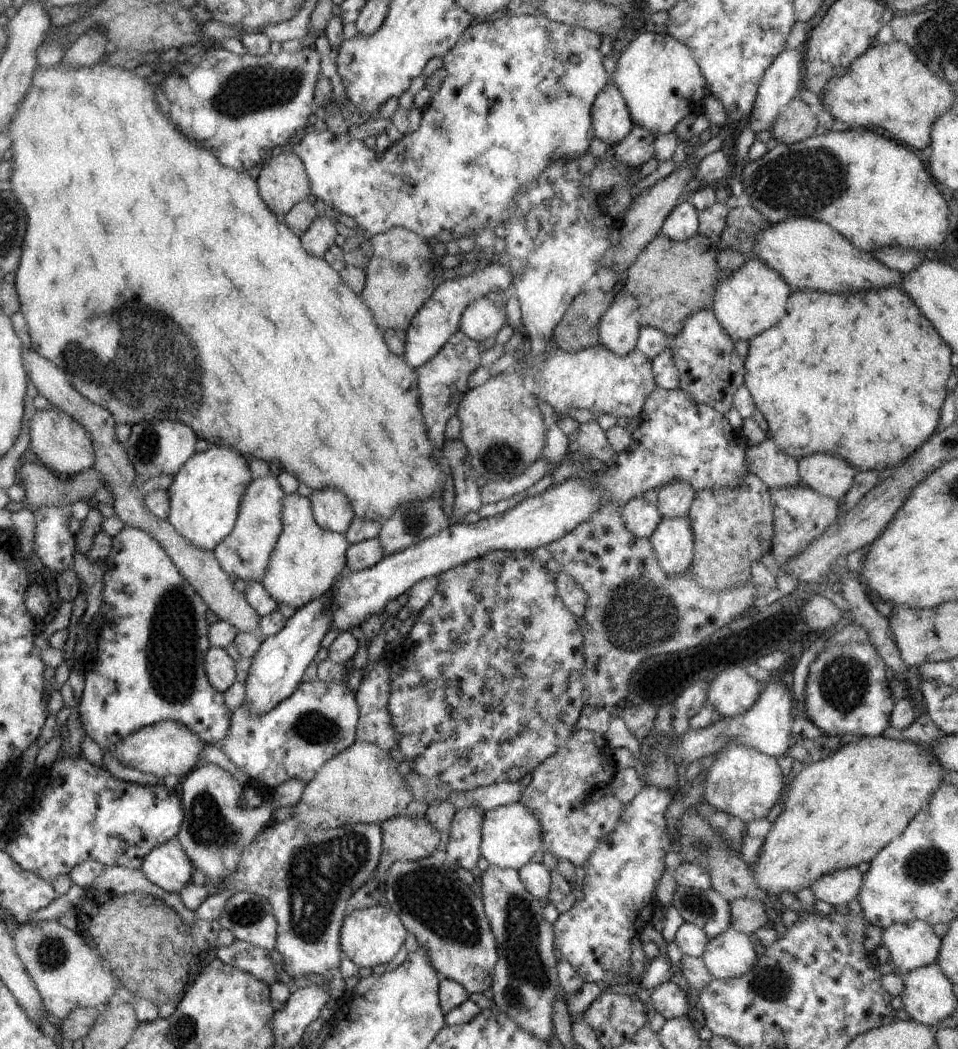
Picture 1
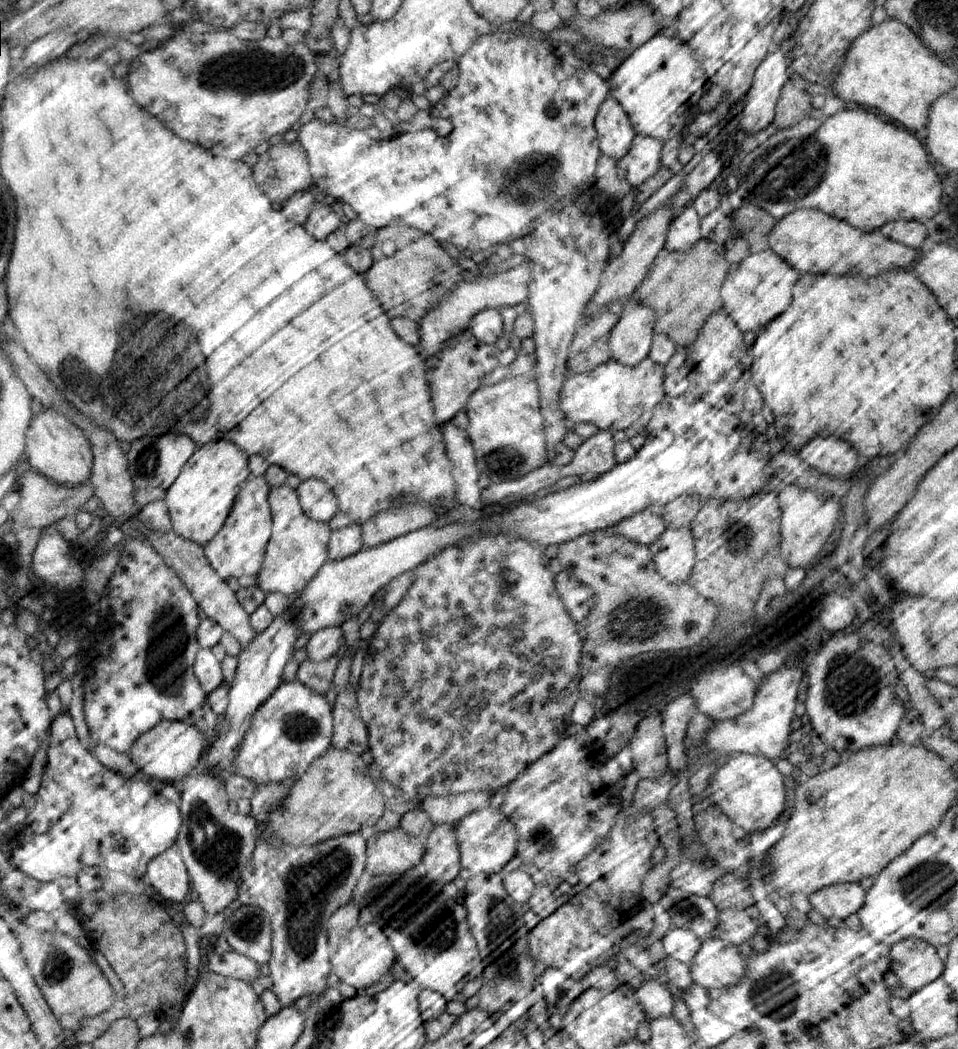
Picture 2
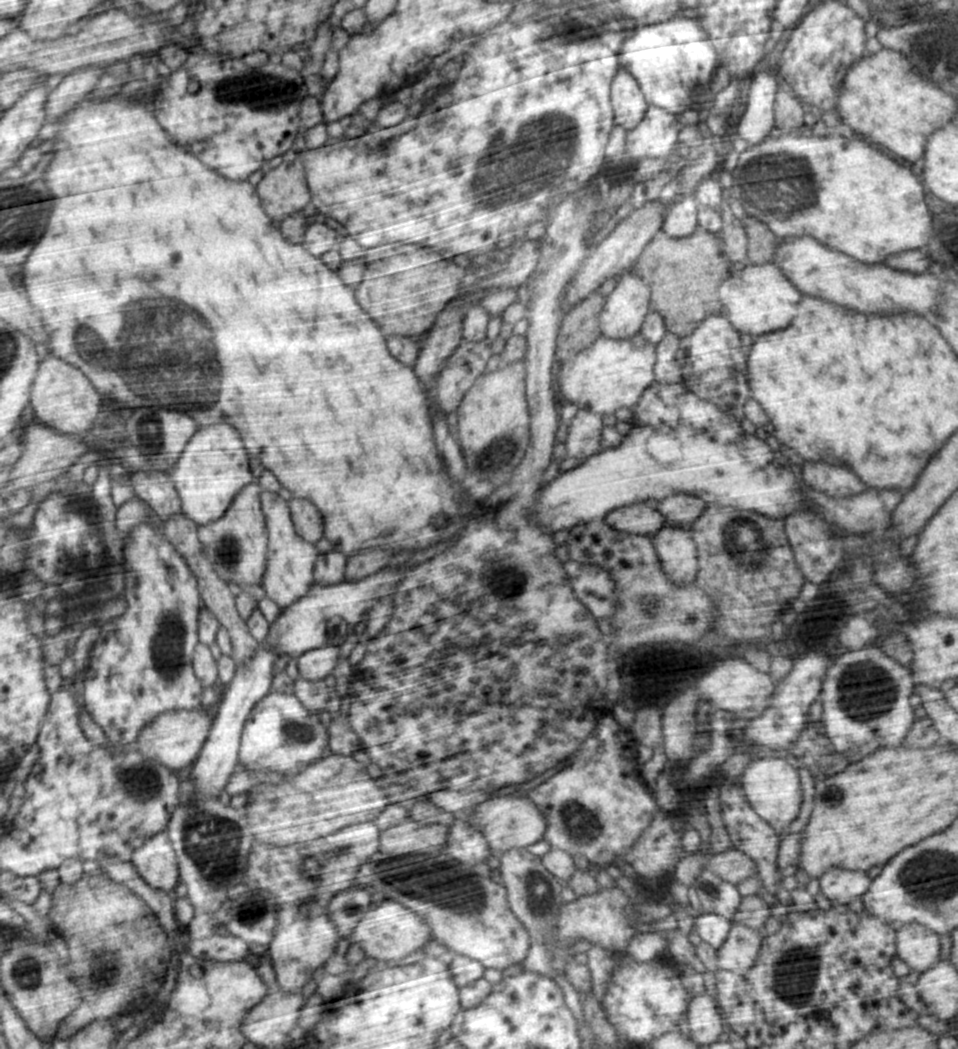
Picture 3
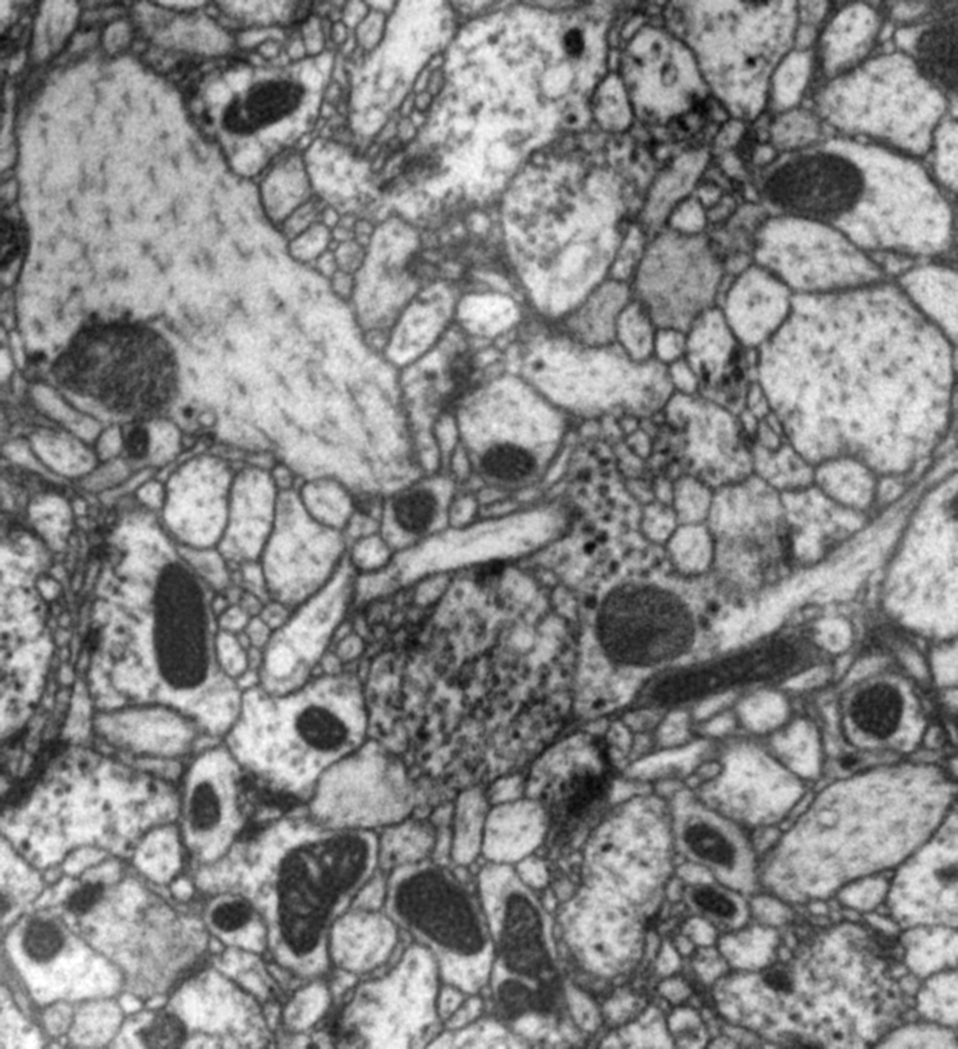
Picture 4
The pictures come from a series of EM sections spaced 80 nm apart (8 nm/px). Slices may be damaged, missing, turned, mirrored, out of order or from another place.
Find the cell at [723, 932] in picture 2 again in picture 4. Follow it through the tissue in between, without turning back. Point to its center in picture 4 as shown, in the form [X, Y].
[767, 911]

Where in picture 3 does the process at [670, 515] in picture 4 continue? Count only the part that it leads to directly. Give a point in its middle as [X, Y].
[643, 521]

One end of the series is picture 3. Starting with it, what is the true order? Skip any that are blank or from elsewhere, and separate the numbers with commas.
3, 2, 1, 4

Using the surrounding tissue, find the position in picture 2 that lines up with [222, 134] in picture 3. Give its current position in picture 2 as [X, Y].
[205, 112]

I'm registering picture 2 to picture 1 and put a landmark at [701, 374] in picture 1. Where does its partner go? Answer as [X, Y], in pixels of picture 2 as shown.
[711, 378]

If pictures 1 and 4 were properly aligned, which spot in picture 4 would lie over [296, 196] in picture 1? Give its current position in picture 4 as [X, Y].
[293, 202]

